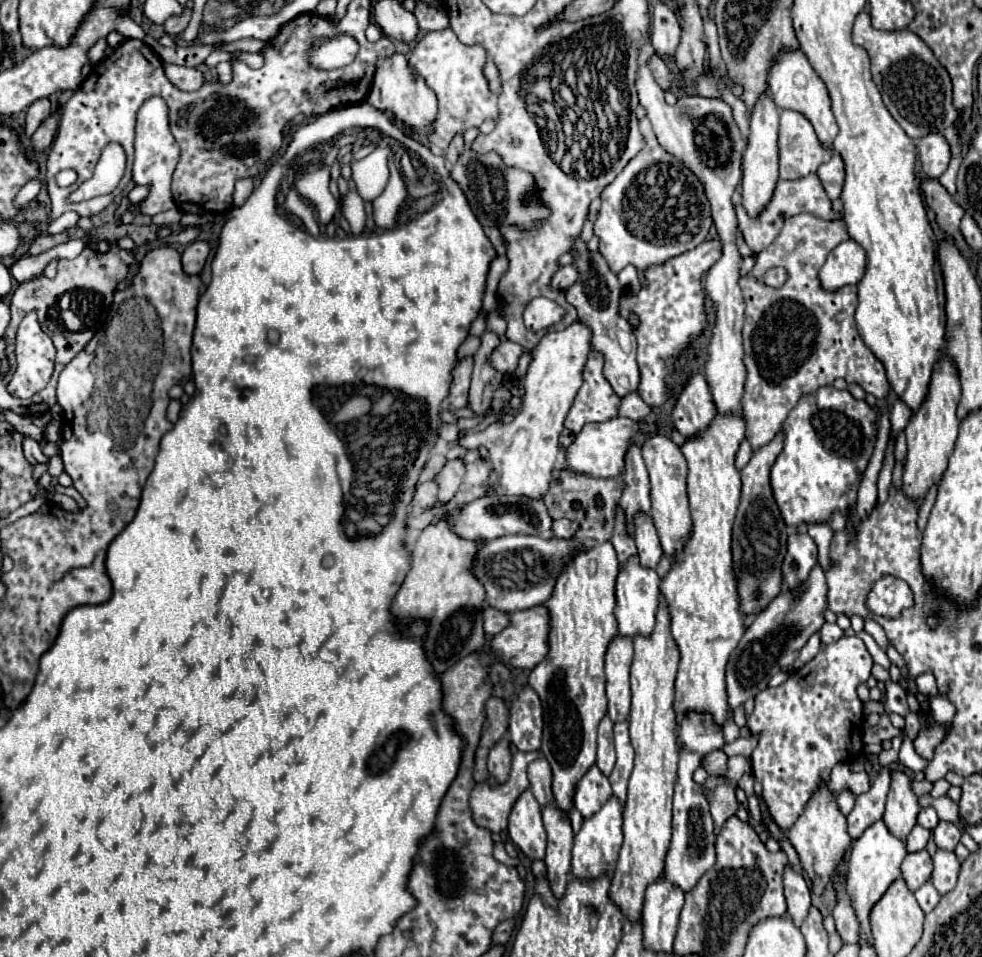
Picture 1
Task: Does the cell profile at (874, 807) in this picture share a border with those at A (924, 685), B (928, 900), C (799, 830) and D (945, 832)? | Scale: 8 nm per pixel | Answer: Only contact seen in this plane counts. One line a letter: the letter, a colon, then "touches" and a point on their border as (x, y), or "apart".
A: apart
B: apart
C: touches (847, 829)
D: apart

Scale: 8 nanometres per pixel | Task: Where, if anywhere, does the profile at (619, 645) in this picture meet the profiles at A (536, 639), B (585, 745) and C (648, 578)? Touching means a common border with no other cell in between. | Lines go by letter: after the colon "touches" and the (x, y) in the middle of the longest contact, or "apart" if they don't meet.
A: apart
B: touches (604, 674)
C: touches (625, 636)

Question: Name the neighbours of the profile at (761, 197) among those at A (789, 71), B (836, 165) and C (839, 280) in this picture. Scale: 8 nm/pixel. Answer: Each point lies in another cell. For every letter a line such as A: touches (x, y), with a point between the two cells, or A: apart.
A: touches (774, 101)
B: apart
C: apart

